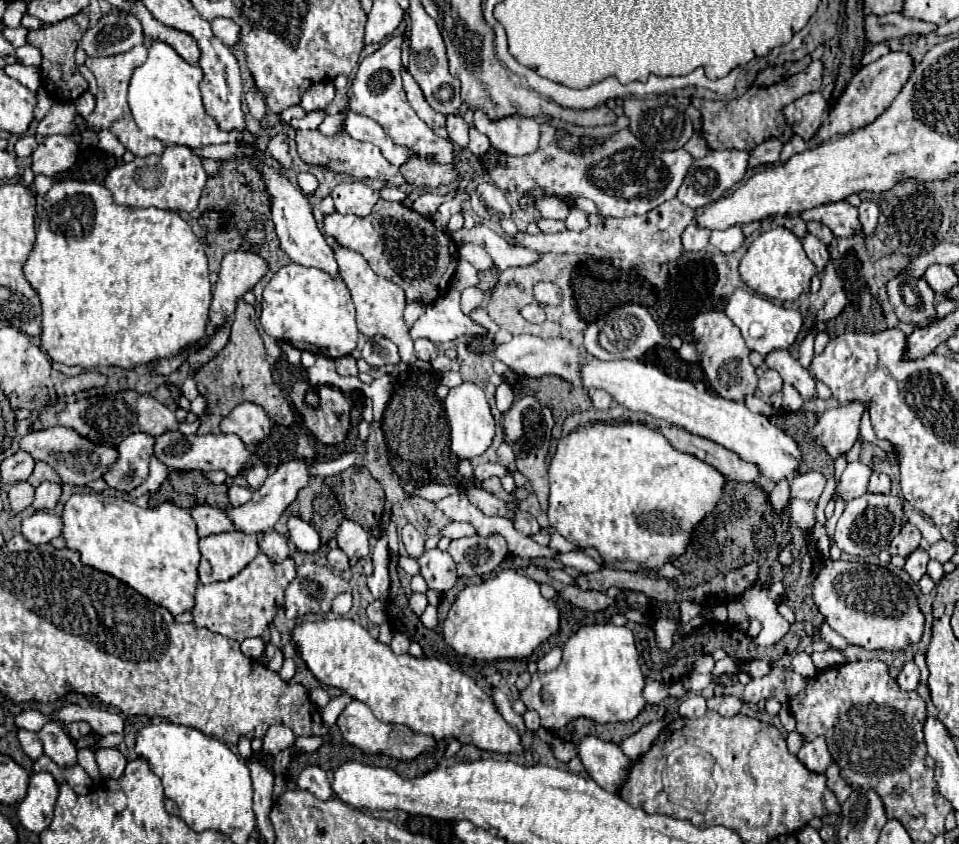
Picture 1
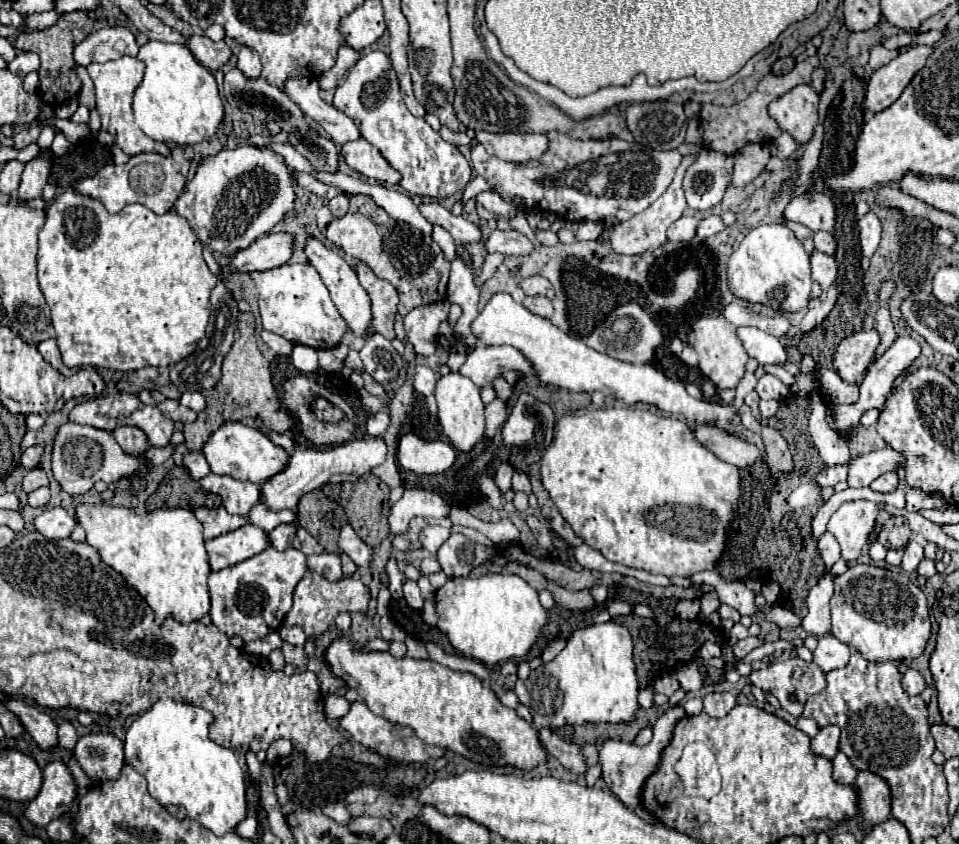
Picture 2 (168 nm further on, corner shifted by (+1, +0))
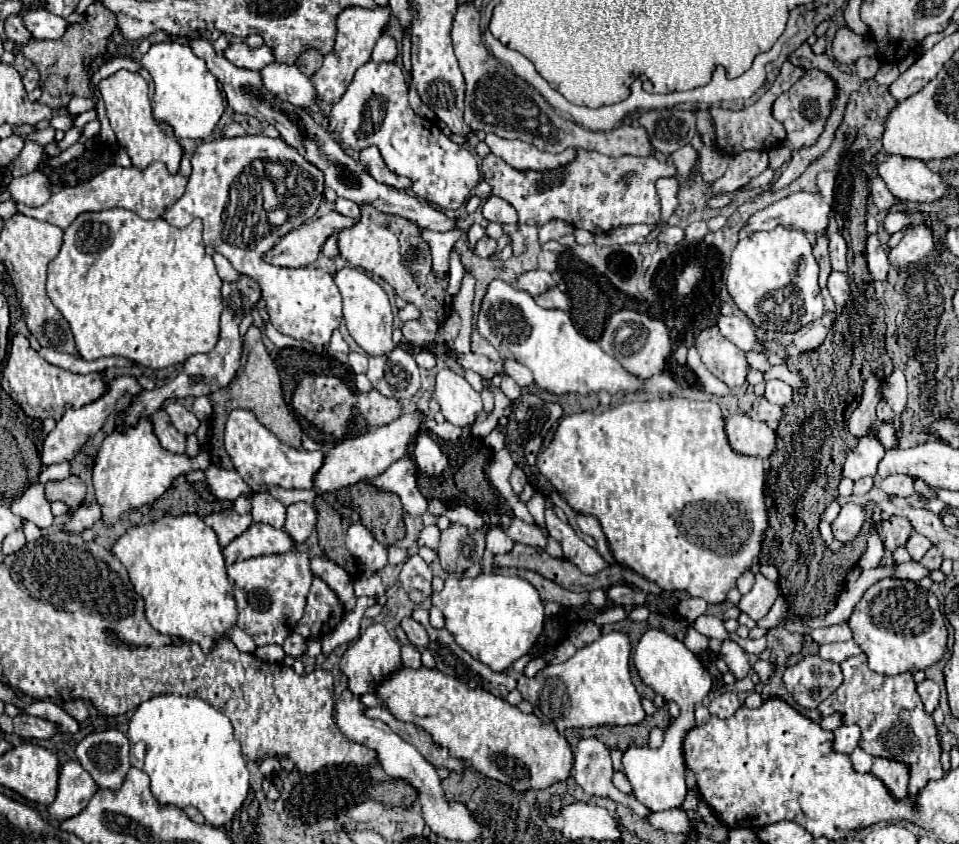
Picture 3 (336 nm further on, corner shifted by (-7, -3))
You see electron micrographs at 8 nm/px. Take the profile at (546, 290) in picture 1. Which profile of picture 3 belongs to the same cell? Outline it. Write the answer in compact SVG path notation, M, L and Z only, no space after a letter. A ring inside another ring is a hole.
M536 269L536 271L528 271L526 275L520 275L516 285L518 285L518 289L522 289L522 291L530 293L532 297L536 297L536 295L548 291L550 287L554 287L556 281L554 281L554 277L548 271Z

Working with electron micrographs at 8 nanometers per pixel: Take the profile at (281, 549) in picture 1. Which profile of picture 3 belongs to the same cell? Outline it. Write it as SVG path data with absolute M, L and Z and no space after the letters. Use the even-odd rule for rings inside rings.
M294 503L286 511L284 531L294 543L304 543L316 525L316 511L312 503Z

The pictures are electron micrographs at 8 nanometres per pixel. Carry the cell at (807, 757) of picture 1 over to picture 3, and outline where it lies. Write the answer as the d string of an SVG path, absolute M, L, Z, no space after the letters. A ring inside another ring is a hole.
M840 725L834 731L834 745L832 745L832 749L836 753L850 755L850 751L854 751L858 747L858 739L860 739L860 727L858 725Z

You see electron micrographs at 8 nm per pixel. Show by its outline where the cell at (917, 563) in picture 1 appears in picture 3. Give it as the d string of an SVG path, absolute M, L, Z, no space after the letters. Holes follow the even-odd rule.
M912 533L912 537L906 543L906 549L908 549L912 561L920 561L930 547L932 547L932 543L924 535L918 535L918 533Z

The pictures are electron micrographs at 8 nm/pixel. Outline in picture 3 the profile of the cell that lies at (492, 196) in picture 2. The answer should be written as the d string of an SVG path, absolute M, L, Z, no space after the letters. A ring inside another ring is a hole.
M494 195L488 197L488 201L482 205L482 213L484 213L486 219L492 219L492 221L496 221L500 225L518 223L516 209L508 201L504 201L500 197L494 197Z

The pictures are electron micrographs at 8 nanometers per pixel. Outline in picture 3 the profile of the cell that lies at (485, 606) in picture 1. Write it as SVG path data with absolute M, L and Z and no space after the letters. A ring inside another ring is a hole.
M482 573L474 579L448 577L444 589L432 595L432 603L444 613L446 629L454 635L454 641L492 671L506 671L516 659L526 655L544 629L544 603L536 587L522 577L504 577L496 573Z

